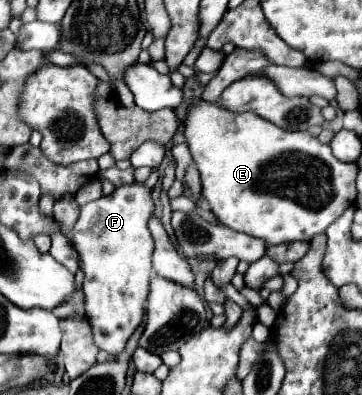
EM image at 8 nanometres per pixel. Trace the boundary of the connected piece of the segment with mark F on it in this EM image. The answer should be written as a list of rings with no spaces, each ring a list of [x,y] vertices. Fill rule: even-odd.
[[[130,183],[116,187],[112,195],[100,197],[92,203],[86,203],[80,207],[80,217],[76,221],[76,227],[72,231],[74,247],[80,253],[84,261],[84,305],[86,305],[86,317],[94,331],[94,343],[110,353],[112,357],[118,355],[118,351],[124,351],[128,337],[134,333],[134,329],[140,325],[144,317],[144,305],[148,297],[148,285],[152,277],[152,251],[154,241],[148,229],[148,221],[154,213],[154,201],[150,195],[150,189],[144,183]]]

